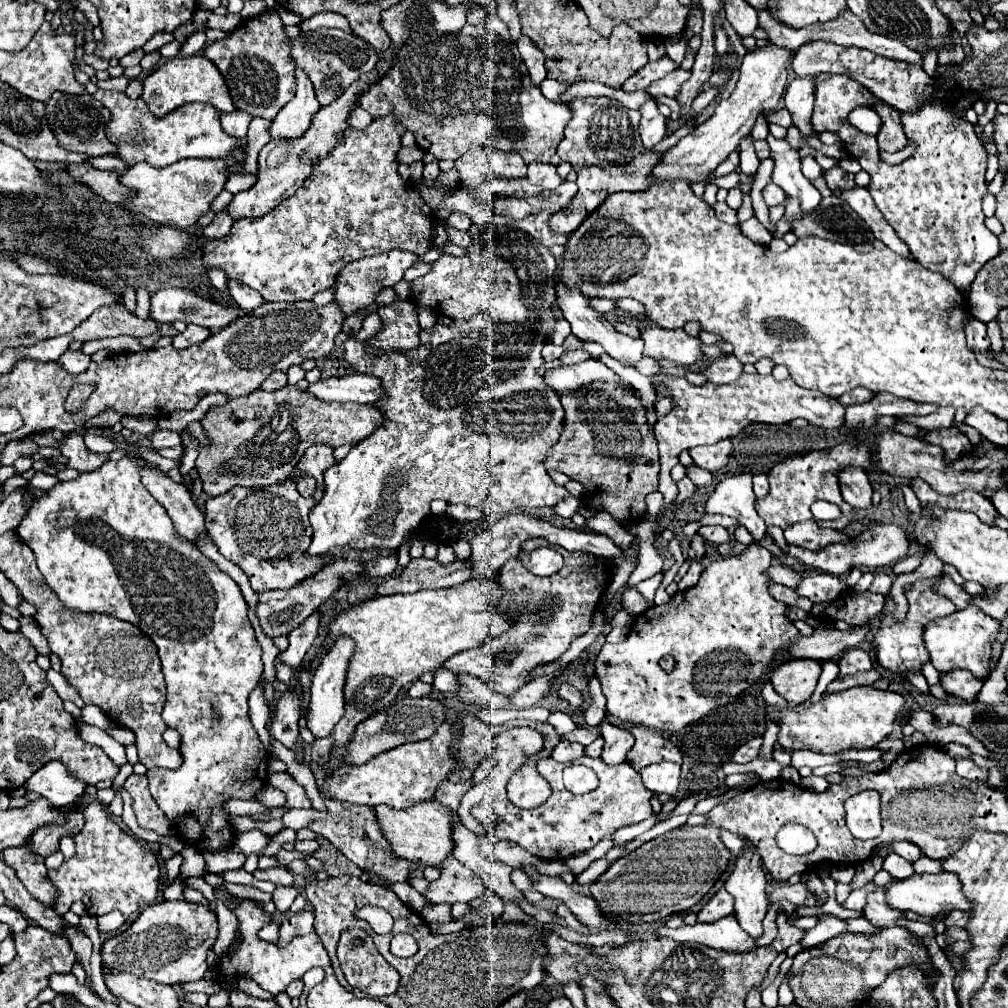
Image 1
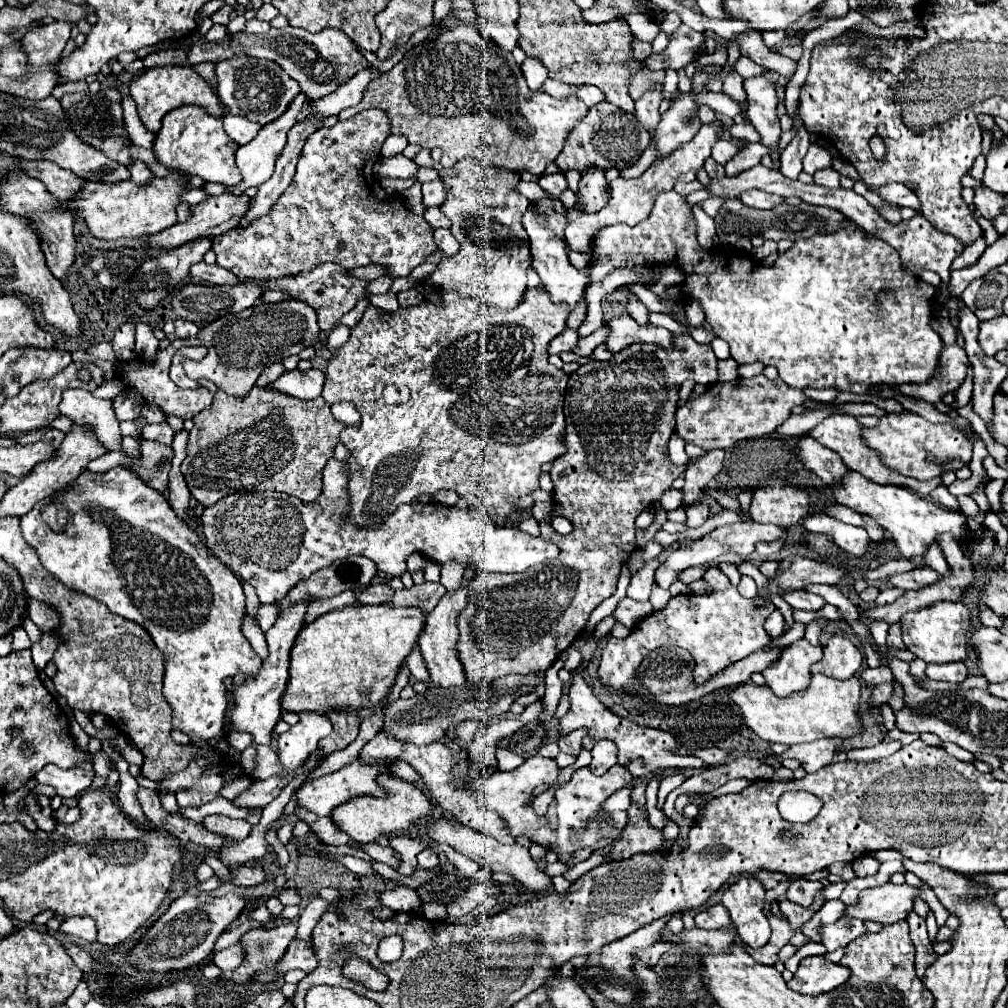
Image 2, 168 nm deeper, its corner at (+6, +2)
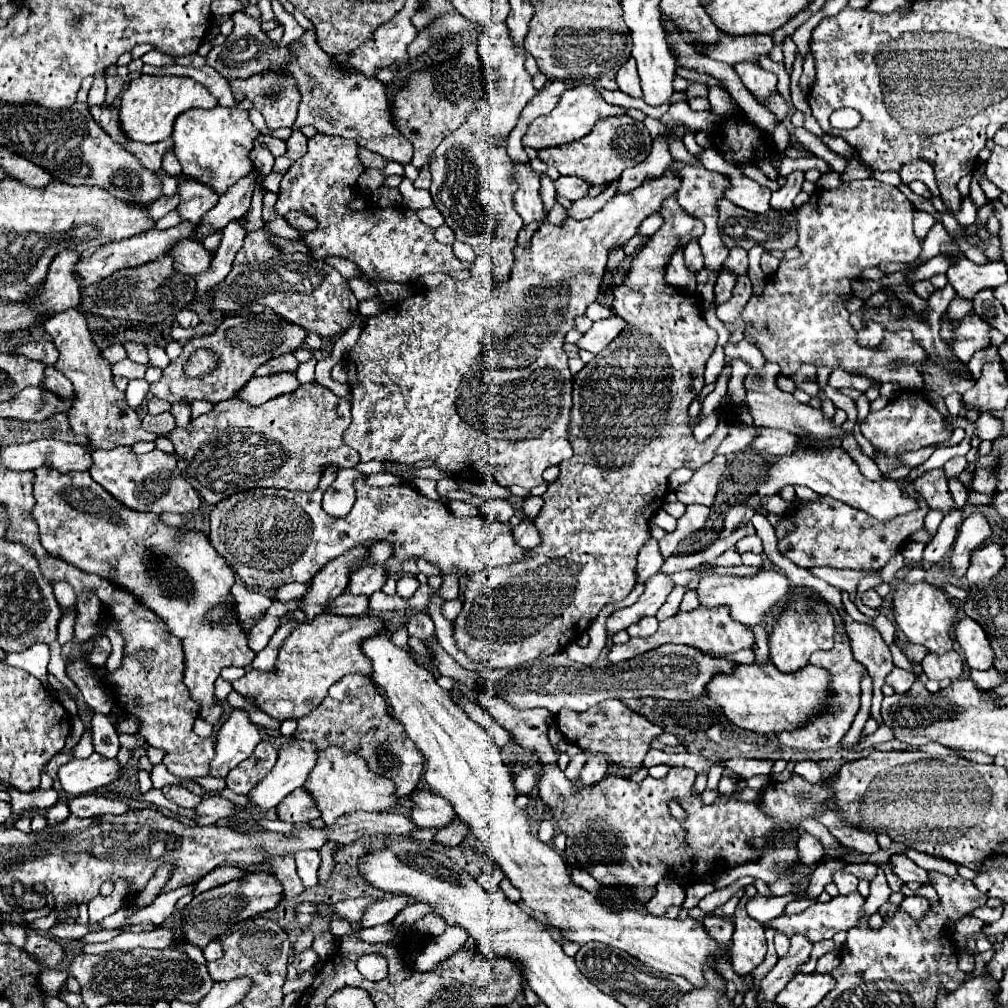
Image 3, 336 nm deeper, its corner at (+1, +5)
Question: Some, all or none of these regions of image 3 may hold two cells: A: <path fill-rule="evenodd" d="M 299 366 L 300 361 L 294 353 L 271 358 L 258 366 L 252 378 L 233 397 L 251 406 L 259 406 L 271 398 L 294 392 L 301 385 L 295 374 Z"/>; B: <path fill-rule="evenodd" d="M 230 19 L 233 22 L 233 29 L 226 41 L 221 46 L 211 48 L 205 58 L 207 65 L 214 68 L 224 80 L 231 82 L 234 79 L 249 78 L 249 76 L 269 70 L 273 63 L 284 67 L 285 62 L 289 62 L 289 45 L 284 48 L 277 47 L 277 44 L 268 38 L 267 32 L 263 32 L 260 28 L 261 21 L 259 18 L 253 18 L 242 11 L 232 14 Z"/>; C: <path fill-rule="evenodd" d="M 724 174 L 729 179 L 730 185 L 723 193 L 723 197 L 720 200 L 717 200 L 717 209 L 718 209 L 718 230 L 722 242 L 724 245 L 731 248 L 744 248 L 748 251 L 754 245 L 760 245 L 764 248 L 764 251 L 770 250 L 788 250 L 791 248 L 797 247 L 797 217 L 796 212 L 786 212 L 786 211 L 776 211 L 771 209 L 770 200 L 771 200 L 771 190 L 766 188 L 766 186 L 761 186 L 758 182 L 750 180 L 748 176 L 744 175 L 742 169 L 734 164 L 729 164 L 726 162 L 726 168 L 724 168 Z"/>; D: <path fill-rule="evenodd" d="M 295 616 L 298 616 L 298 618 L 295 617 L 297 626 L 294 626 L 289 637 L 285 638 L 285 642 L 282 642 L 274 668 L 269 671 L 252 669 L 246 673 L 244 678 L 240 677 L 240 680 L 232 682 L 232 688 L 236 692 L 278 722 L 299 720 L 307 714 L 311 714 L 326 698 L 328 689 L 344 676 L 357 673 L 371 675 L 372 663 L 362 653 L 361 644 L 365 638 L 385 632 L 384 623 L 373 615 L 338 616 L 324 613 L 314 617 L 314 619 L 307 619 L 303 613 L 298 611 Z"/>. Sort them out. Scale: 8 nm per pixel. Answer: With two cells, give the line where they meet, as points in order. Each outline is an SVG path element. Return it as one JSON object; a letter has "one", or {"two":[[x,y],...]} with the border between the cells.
{"A":{"two":[[294,373],[281,371],[263,376],[253,376]]},"B":"one","C":{"two":[[722,197],[755,213],[761,213],[770,209]]},"D":"one"}

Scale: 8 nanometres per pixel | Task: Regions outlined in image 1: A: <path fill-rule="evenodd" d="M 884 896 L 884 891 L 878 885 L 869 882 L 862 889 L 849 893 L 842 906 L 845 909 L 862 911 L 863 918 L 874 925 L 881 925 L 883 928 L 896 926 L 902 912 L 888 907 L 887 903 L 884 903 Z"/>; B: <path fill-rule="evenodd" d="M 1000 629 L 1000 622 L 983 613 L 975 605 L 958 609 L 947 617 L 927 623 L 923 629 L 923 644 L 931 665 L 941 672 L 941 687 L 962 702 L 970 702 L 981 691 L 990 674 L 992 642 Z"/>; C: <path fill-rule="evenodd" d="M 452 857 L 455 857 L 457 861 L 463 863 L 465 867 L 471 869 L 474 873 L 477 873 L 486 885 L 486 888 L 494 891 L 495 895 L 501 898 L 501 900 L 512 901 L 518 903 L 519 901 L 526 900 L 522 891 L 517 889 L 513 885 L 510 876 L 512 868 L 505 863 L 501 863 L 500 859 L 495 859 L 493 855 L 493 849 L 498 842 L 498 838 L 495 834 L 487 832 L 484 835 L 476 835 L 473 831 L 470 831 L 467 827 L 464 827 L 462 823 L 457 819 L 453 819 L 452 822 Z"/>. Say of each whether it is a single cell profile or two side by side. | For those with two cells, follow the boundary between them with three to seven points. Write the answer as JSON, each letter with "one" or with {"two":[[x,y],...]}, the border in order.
{"A":{"two":[[880,889],[870,890],[865,895],[862,910]]},"B":{"two":[[941,673],[952,668],[966,668],[983,680]]},"C":"one"}

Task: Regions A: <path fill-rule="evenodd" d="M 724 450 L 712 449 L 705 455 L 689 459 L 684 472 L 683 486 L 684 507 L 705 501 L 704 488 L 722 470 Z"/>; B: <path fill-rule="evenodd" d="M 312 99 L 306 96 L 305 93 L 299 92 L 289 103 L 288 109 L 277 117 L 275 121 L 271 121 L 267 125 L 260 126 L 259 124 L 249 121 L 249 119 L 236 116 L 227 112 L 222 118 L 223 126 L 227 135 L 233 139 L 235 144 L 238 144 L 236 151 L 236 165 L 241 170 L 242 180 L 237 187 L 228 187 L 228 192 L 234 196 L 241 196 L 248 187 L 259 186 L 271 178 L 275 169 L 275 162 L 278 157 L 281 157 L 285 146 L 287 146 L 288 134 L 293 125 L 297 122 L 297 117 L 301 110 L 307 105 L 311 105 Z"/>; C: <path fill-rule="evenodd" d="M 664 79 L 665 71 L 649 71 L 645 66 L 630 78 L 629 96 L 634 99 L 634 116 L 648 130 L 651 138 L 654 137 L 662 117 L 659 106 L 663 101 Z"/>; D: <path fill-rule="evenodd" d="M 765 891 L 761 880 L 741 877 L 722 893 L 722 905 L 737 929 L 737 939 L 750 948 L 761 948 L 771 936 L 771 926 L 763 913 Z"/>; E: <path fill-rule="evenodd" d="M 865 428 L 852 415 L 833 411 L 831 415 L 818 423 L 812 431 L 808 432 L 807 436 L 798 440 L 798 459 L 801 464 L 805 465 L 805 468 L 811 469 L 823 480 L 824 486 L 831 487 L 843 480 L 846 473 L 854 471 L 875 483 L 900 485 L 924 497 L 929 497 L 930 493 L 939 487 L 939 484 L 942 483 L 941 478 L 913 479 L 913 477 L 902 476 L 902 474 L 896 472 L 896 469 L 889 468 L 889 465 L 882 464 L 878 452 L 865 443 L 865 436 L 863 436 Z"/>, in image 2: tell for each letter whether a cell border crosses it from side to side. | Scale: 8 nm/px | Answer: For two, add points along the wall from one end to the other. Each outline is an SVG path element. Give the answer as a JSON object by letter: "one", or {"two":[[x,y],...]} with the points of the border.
{"A":"one","B":{"two":[[261,126],[251,140],[238,146]]},"C":{"two":[[662,83],[658,82],[634,100]]},"D":"one","E":{"two":[[807,435],[812,436],[836,452],[850,470]]}}

